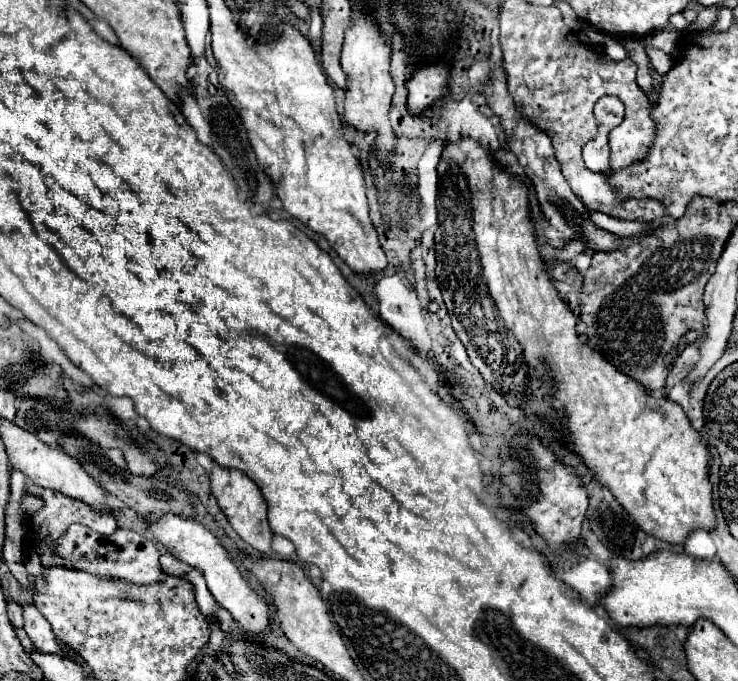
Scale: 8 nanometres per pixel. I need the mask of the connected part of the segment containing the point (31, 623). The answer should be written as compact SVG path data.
M32 604L22 606L22 614L24 614L24 632L38 648L38 652L52 652L52 654L62 654L66 658L72 658L68 652L64 652L64 646L56 642L56 636L52 634L48 620Z

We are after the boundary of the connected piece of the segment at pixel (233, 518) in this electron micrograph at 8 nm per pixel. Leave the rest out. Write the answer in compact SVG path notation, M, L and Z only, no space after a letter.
M218 464L212 466L210 486L212 486L212 494L218 500L218 506L226 514L226 518L228 518L230 526L234 528L234 532L246 544L250 544L254 550L258 550L262 554L272 554L272 548L270 548L272 530L268 526L268 518L266 518L266 502L264 502L260 490L258 490L258 486L252 480L248 480L244 476L244 472L234 470L234 468L222 468Z

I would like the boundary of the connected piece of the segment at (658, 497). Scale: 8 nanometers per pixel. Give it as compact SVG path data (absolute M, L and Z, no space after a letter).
M464 138L458 140L456 144L448 144L440 164L438 164L438 228L436 228L436 278L442 288L454 288L454 304L450 304L450 300L444 300L448 312L450 312L450 320L454 326L454 332L458 334L458 338L462 340L462 344L468 350L470 362L480 370L480 374L484 376L484 380L488 384L492 384L506 400L510 406L520 406L530 410L532 414L542 414L544 418L550 418L552 414L556 414L554 406L556 402L560 402L566 410L566 420L562 420L562 426L568 430L568 446L570 450L574 450L576 454L580 454L580 458L586 462L586 466L596 474L596 480L600 480L602 484L606 484L612 494L616 496L616 500L626 508L626 512L634 518L634 522L638 522L638 526L644 532L650 532L650 536L654 536L656 540L662 540L666 544L672 546L684 546L686 538L690 532L694 530L714 530L716 528L716 512L712 508L712 484L710 484L710 450L706 446L702 446L702 438L696 430L692 430L684 410L668 400L668 398L652 398L650 392L646 392L644 388L640 388L632 378L628 378L626 374L618 372L608 360L604 360L596 350L592 350L588 344L578 342L578 332L576 332L576 324L578 324L578 316L574 316L568 308L568 304L564 304L558 298L558 292L554 290L552 282L550 282L550 274L546 270L546 266L540 260L538 248L536 248L536 236L534 236L534 224L530 220L530 210L528 210L528 188L518 182L514 176L506 174L496 162L494 158L474 140Z

